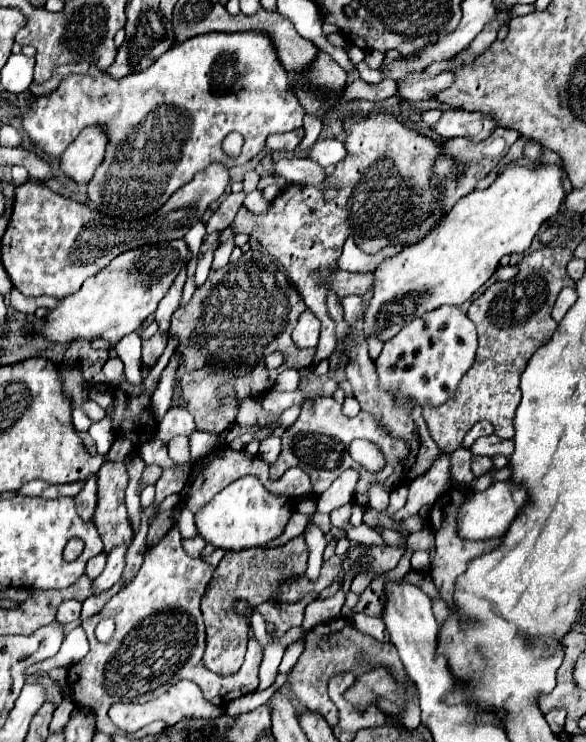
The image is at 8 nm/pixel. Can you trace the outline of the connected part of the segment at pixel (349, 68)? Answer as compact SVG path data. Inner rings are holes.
M329 46L327 48L327 52L333 56L333 60L337 60L343 68L345 68L345 72L355 72L355 66L353 66L353 62L349 60L349 56L347 56L347 52L345 50L341 50L341 48L335 48L335 46Z

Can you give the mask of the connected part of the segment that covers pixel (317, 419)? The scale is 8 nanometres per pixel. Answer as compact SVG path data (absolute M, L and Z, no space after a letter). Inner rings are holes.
M319 396L315 400L307 400L301 408L301 414L299 418L283 432L281 436L281 442L283 442L283 450L281 450L281 456L277 460L275 466L271 466L271 476L277 478L281 476L287 468L293 468L293 466L299 466L303 468L309 476L311 476L311 482L313 482L313 494L323 494L331 482L347 468L355 468L361 478L359 478L359 490L355 490L355 500L361 504L361 507L367 507L368 498L367 490L369 489L369 482L379 482L389 492L393 491L403 481L403 470L401 468L401 460L405 459L409 452L409 445L402 438L393 438L393 436L387 436L377 420L367 414L367 412L359 412L355 418L347 418L343 416L341 412L341 404L335 402L331 396ZM353 438L365 438L365 440L373 440L379 450L383 452L386 466L379 472L369 472L365 470L363 472L363 466L359 466L351 456L349 456L349 442Z

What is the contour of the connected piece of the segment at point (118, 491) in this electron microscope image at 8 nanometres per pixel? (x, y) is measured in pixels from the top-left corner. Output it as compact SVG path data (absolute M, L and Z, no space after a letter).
M105 462L97 472L97 510L93 516L93 524L97 526L105 552L109 552L117 544L125 544L131 540L133 530L125 512L125 488L129 475L124 462Z

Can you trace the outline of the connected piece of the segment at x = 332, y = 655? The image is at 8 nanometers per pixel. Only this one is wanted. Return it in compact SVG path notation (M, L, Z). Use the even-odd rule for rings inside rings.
M339 618L337 620L331 620L327 624L319 624L315 626L313 630L307 632L305 636L305 650L303 654L299 656L297 664L293 666L293 670L289 672L287 676L287 682L293 690L293 694L299 698L299 702L311 710L311 712L317 712L321 714L329 726L337 724L337 706L329 700L329 694L327 694L327 682L333 678L333 676L339 676L339 674L345 674L345 672L355 672L355 674L361 674L361 668L355 666L355 656L361 652L361 654L367 654L367 660L371 664L377 664L377 666L383 666L387 668L387 672L399 682L399 684L407 684L407 696L413 696L417 692L415 684L407 678L407 672L399 660L399 654L397 654L397 648L395 646L387 646L387 644L381 644L379 640L375 640L373 636L369 634L363 634L359 632L351 622L343 622L343 628L339 628Z

